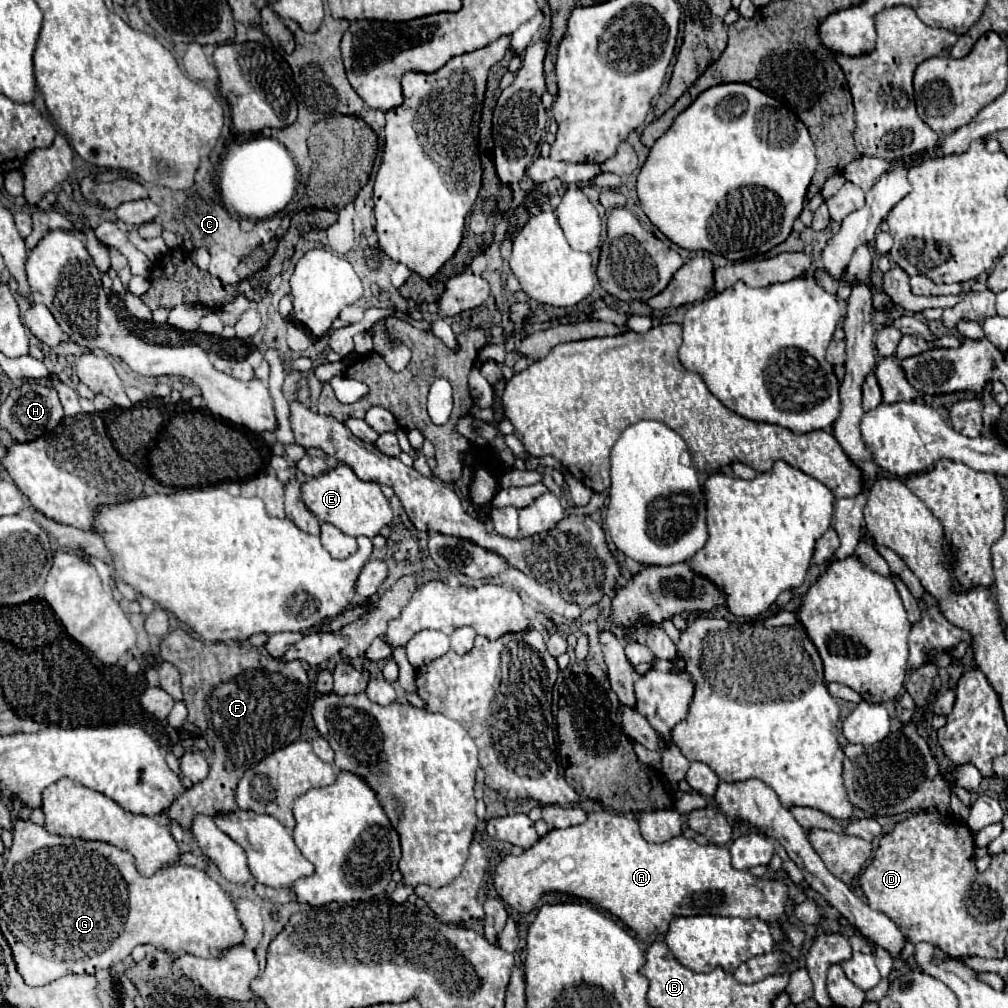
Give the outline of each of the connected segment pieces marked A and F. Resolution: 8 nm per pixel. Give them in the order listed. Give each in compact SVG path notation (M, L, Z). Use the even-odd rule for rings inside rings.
M608 811L590 813L582 825L548 831L536 845L522 855L506 855L494 869L494 889L498 897L518 913L536 909L544 893L568 893L586 899L602 911L618 917L628 925L640 941L654 943L662 939L674 917L684 915L722 915L722 917L760 917L762 921L780 921L784 917L788 885L782 881L766 881L752 877L748 871L738 871L730 865L730 851L718 845L698 845L694 839L674 837L666 843L648 843L640 835L638 821L626 815Z
M174 629L164 637L160 655L180 669L188 721L214 741L208 777L184 791L172 807L164 811L164 819L182 829L190 829L196 815L216 817L236 811L234 793L244 771L260 763L272 751L298 739L308 705L310 679L298 659L278 661L256 647L242 647L238 643L204 643L184 629Z

